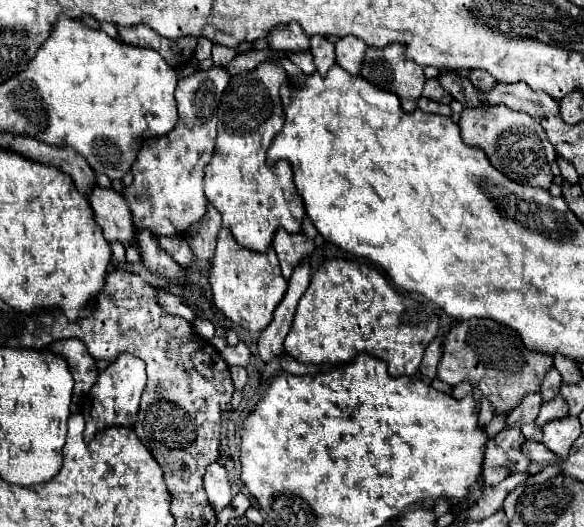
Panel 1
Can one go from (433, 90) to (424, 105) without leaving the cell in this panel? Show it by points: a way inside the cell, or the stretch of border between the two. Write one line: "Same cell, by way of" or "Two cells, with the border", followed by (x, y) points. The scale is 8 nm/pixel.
Two cells, with the border (422, 96), (426, 97), (427, 99), (432, 99), (433, 101), (437, 101), (437, 103), (444, 103), (445, 105), (450, 105)

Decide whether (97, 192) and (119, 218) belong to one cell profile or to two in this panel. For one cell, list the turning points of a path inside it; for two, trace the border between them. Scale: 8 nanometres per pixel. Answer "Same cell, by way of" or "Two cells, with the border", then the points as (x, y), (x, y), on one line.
Same cell, by way of (120, 206)

